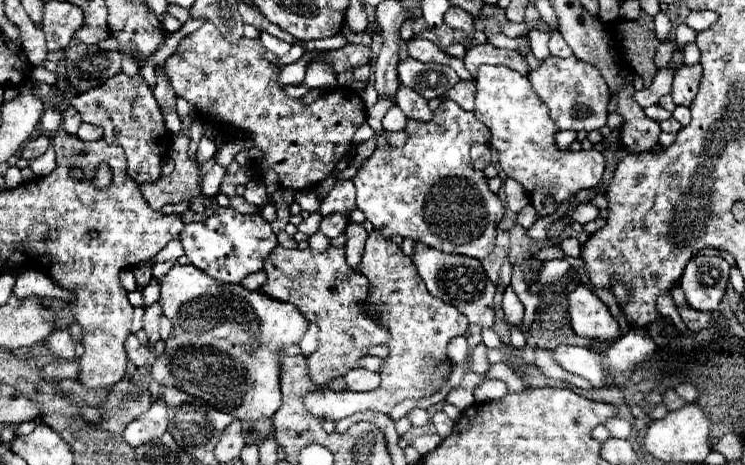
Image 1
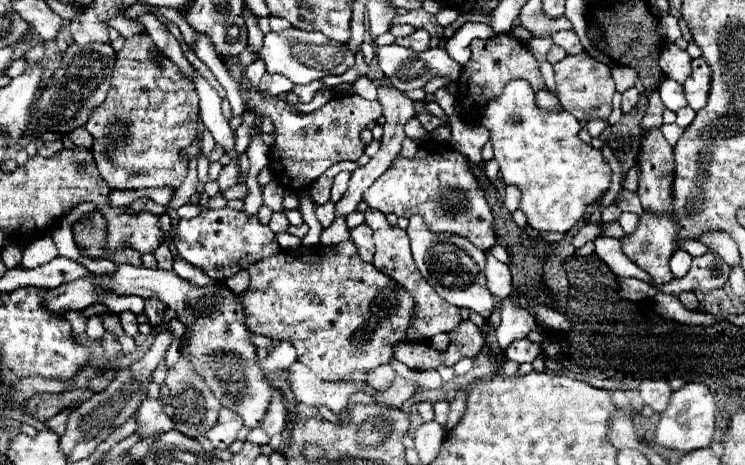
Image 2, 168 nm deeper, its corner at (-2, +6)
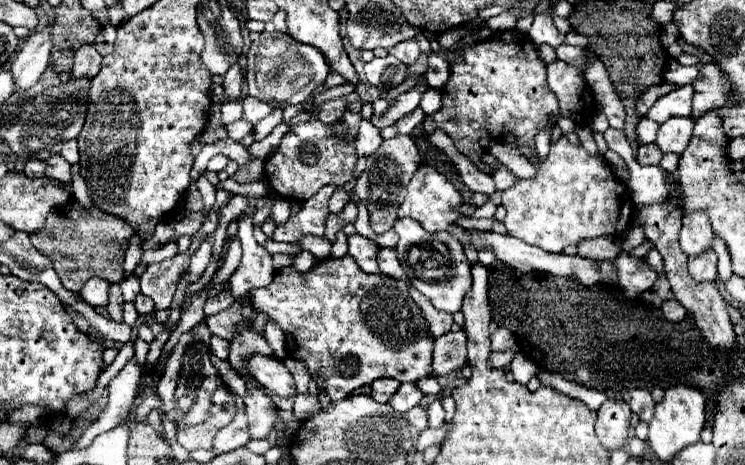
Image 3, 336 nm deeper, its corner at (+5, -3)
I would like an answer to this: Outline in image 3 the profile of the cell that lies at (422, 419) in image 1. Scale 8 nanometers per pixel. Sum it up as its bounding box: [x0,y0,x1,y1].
[405,406,429,430]

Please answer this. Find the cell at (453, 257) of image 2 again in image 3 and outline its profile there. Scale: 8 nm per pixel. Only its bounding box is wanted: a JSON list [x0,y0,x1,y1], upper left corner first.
[395,218,471,312]

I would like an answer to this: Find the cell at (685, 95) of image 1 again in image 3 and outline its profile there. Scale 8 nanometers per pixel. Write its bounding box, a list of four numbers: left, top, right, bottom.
[693,62,729,118]

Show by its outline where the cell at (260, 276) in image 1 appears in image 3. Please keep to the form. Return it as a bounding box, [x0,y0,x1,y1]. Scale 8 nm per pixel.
[205,288,235,316]

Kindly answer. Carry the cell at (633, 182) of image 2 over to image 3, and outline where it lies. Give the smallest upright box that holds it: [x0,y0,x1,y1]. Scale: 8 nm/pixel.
[636,144,663,166]

